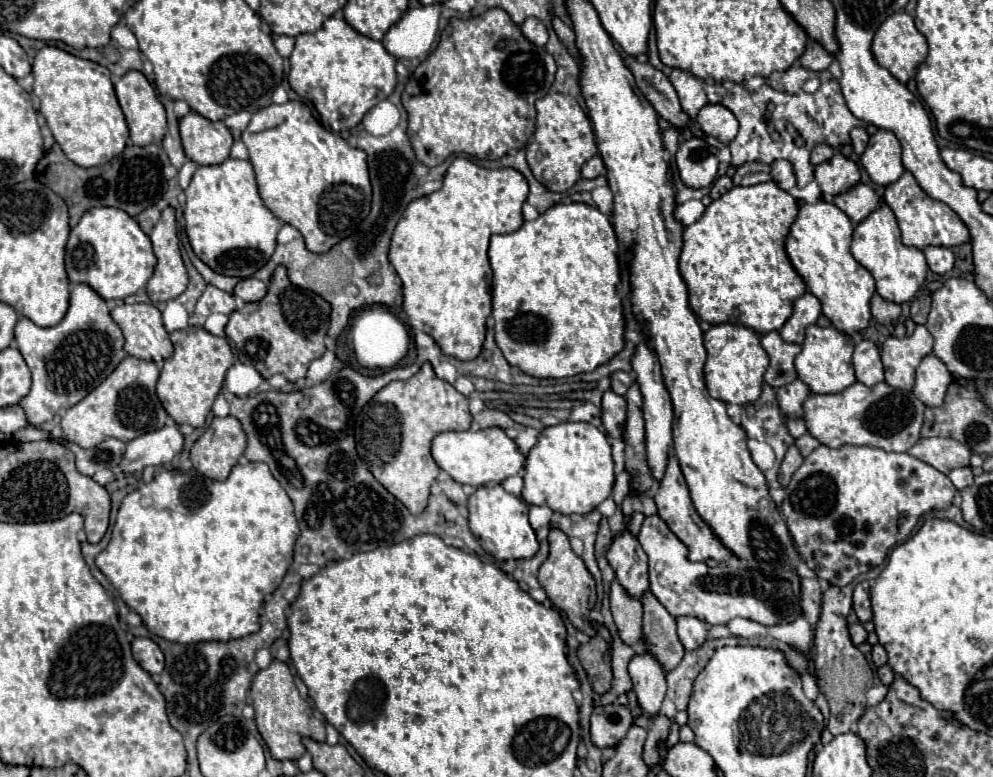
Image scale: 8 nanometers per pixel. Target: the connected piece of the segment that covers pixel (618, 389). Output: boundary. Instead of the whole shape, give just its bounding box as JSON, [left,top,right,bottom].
[610,371,632,395]

